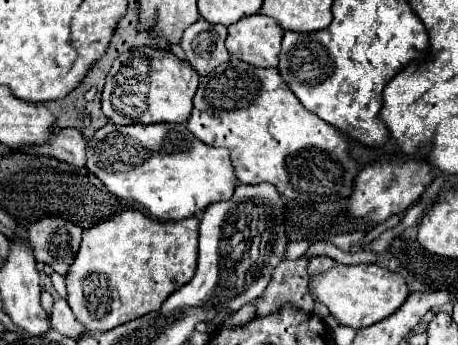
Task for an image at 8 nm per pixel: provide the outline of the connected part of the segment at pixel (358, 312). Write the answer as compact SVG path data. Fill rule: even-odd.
M373 263L335 265L333 269L329 269L321 275L315 275L311 279L309 287L311 287L313 297L319 299L323 305L327 305L331 315L341 325L347 325L353 329L363 329L363 327L383 321L385 317L393 315L393 311L397 311L409 297L407 283L401 275L397 275L389 269L377 267Z

